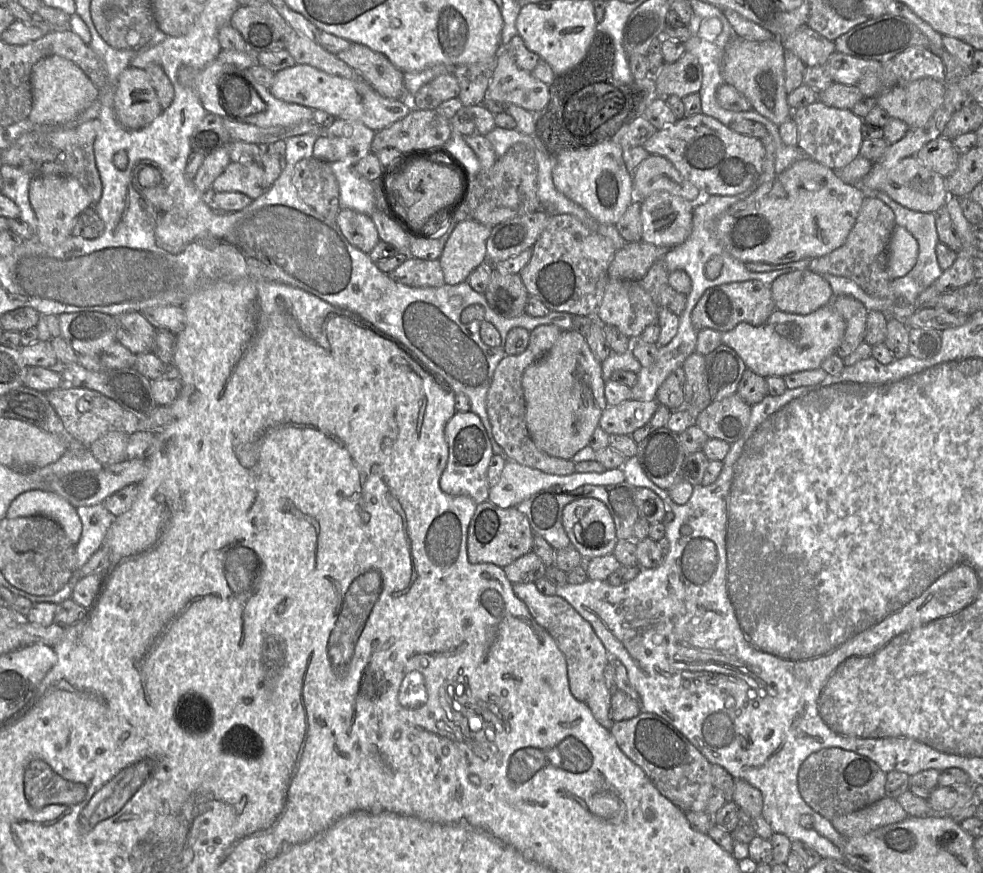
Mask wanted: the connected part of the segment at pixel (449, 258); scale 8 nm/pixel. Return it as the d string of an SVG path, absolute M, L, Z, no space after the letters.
M474 219L455 225L439 258L446 284L467 281L470 273L486 261L486 242L491 228Z

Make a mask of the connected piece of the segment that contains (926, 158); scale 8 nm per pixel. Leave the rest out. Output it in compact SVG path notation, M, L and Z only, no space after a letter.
M940 136L925 144L915 157L930 170L947 178L956 170L960 157L951 141Z

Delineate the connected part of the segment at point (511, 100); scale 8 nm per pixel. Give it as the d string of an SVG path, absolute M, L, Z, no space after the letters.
M501 44L486 97L540 114L549 103L550 90L549 85L537 79L531 72L519 68L507 52L506 45Z

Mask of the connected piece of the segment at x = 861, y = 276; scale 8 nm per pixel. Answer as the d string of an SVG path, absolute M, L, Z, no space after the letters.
M866 197L844 244L825 256L810 260L808 269L820 275L831 274L848 278L872 297L890 297L892 279L887 272L888 247L895 227L892 209L876 197Z

